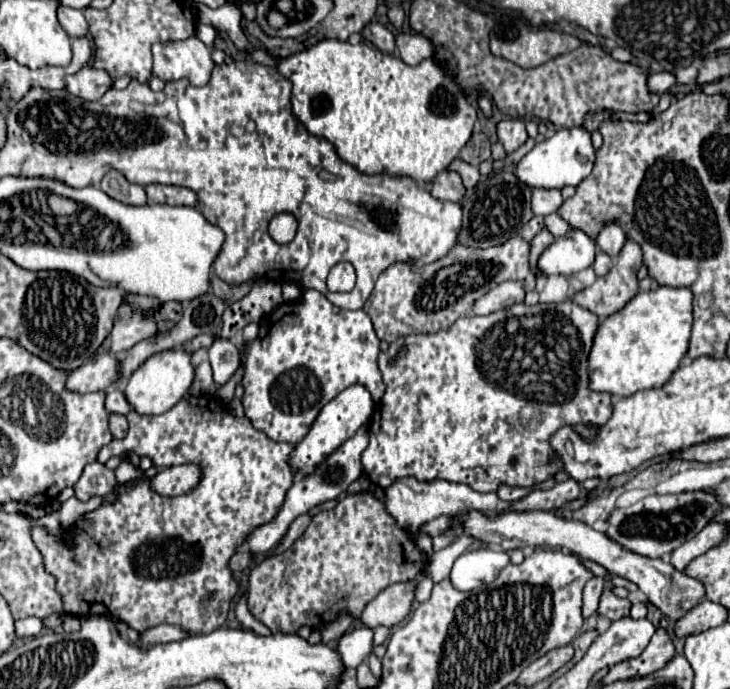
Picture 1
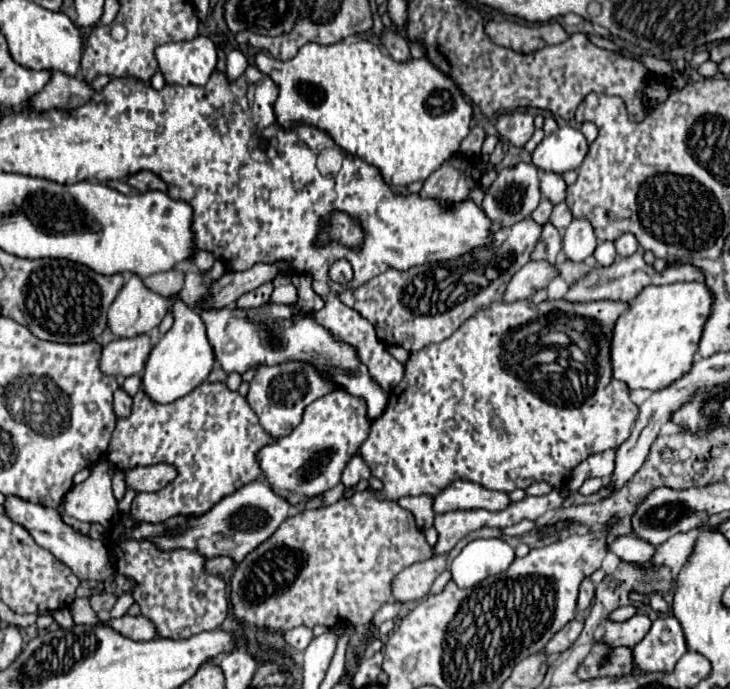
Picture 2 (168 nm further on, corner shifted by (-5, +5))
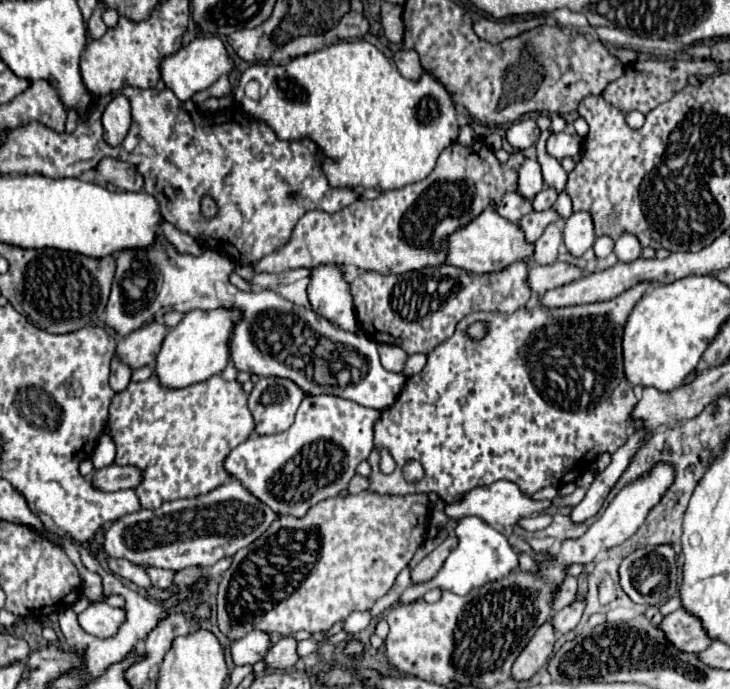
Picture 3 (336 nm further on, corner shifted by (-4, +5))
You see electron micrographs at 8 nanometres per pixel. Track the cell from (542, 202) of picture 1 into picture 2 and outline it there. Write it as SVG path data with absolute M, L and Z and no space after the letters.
M539 172L539 182L541 182L541 194L547 198L551 204L559 204L565 200L567 194L567 184L563 176L557 176L553 172Z

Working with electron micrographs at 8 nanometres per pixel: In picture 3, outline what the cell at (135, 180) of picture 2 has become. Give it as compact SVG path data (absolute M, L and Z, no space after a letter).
M102 158L98 166L94 168L96 182L98 184L114 184L120 190L138 192L142 190L142 176L132 168L132 164L126 164L116 158Z

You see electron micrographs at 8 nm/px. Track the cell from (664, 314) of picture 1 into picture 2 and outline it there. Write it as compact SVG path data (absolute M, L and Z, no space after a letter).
M673 282L643 288L629 310L615 322L611 338L613 378L625 382L631 390L647 388L655 392L685 376L691 370L711 302L713 296L703 282Z

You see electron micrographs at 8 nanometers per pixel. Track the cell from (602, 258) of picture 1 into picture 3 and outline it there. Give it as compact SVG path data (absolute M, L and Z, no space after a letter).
M598 236L594 242L596 258L606 258L614 250L614 240L610 236Z

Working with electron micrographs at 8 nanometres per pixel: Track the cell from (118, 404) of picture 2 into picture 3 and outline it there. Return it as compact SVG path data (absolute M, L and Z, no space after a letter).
M118 356L112 358L112 366L110 366L110 388L114 392L122 392L132 378L132 368L128 364L124 364Z

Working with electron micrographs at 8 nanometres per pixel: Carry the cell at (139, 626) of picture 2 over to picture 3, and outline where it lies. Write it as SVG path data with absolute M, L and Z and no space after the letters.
M94 602L78 614L78 624L92 636L108 638L116 634L116 628L124 622L124 610L112 608L106 602Z

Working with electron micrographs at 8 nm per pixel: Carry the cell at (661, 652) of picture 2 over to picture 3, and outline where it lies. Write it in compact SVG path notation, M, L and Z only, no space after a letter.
M678 608L672 614L668 614L660 624L660 628L664 628L664 634L668 636L668 640L672 640L672 644L676 644L676 648L684 652L698 654L714 642L704 630L700 618L692 616L684 608Z

